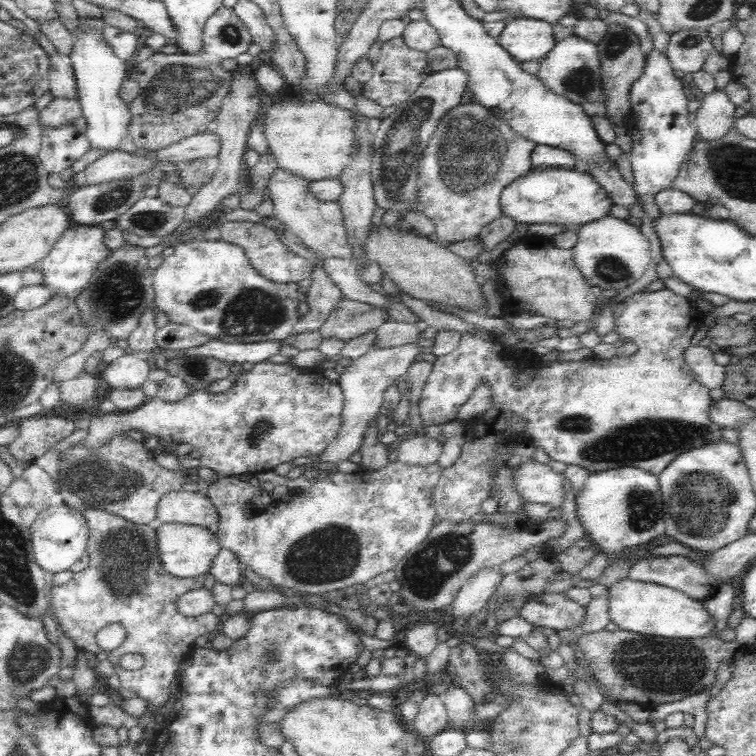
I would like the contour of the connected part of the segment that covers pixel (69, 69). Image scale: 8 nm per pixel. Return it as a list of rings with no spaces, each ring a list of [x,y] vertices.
[[[56,53],[49,56],[49,61],[49,91],[54,95],[54,99],[78,100],[77,82],[71,58]]]

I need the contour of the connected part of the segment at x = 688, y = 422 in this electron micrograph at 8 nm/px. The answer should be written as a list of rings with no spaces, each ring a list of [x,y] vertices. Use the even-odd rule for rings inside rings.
[[[667,288],[656,291],[642,290],[632,293],[632,295],[624,298],[622,302],[619,302],[616,305],[613,313],[615,331],[618,332],[621,337],[632,340],[636,343],[636,346],[638,346],[638,350],[629,357],[618,354],[611,359],[598,359],[593,356],[581,361],[552,361],[549,362],[549,367],[544,369],[543,365],[545,364],[537,364],[537,359],[539,359],[538,352],[537,357],[535,355],[528,356],[524,365],[519,368],[513,368],[513,366],[506,364],[506,361],[504,361],[505,355],[503,353],[496,353],[492,351],[493,340],[485,338],[485,336],[482,336],[480,331],[476,331],[474,334],[461,334],[461,339],[459,345],[456,347],[456,350],[453,350],[450,354],[439,356],[437,360],[433,362],[432,372],[430,372],[426,384],[422,387],[421,396],[418,400],[418,410],[424,426],[432,426],[432,424],[448,424],[448,422],[452,422],[453,420],[459,420],[457,418],[458,411],[461,409],[461,406],[464,406],[464,404],[468,402],[468,398],[472,396],[474,389],[478,386],[478,384],[480,384],[480,382],[486,381],[488,384],[491,384],[493,390],[492,408],[490,408],[489,411],[486,411],[483,415],[470,420],[471,426],[467,427],[465,430],[465,443],[462,446],[462,455],[458,458],[458,461],[456,461],[454,466],[450,466],[450,468],[446,468],[441,472],[438,483],[434,488],[433,506],[436,516],[438,516],[440,521],[450,522],[452,524],[462,524],[464,522],[472,521],[476,514],[482,512],[482,502],[491,496],[492,490],[489,488],[491,486],[491,467],[494,465],[494,461],[497,458],[493,452],[496,443],[498,443],[498,440],[496,442],[485,440],[496,438],[497,435],[500,435],[500,432],[506,428],[506,422],[510,420],[510,416],[523,416],[524,418],[527,418],[527,427],[523,430],[523,432],[518,433],[519,436],[515,436],[516,433],[510,433],[510,435],[506,436],[505,440],[500,440],[500,443],[510,442],[511,439],[514,439],[524,441],[534,447],[542,447],[551,460],[563,462],[566,465],[578,465],[585,468],[589,473],[596,473],[600,470],[634,466],[635,468],[642,468],[642,470],[646,470],[646,472],[659,476],[668,466],[670,466],[672,461],[678,458],[680,454],[684,454],[684,452],[694,450],[694,448],[699,448],[700,446],[708,446],[708,444],[725,441],[722,436],[722,430],[724,427],[716,424],[710,416],[715,402],[710,396],[710,389],[698,382],[698,379],[693,375],[692,369],[688,366],[688,363],[684,361],[684,357],[682,357],[684,348],[688,348],[688,346],[690,346],[694,332],[696,332],[696,329],[702,322],[702,313],[698,312],[695,308],[692,308],[691,301],[689,299],[680,297]],[[540,366],[542,366],[542,372],[537,374],[529,384],[522,388],[514,387],[514,384],[512,384],[512,378],[514,378],[514,374],[516,374],[517,371],[525,370],[528,367],[536,368]]]

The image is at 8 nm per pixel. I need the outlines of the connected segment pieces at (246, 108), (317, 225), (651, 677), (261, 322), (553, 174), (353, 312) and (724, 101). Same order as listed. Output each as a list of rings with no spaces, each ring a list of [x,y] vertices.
[[[237,73],[234,75],[235,79],[231,84],[230,94],[226,96],[220,113],[214,122],[214,127],[223,140],[218,156],[219,167],[216,169],[212,180],[201,186],[184,207],[184,221],[188,222],[189,228],[196,226],[202,218],[205,218],[206,214],[218,208],[222,198],[234,194],[234,190],[238,186],[238,170],[242,168],[243,156],[248,149],[246,139],[250,129],[260,117],[260,103],[264,92],[255,82],[253,75],[240,76]]]
[[[279,168],[270,174],[266,182],[266,198],[272,200],[273,216],[277,226],[288,229],[309,250],[331,258],[351,258],[352,250],[347,242],[341,206],[336,202],[318,200],[309,188],[311,181],[302,178],[285,168]]]
[[[620,628],[578,632],[578,640],[571,644],[577,658],[581,654],[586,660],[592,678],[602,683],[614,699],[634,702],[650,711],[708,688],[715,682],[721,662],[731,660],[739,645],[736,639],[723,641],[717,634],[691,641],[638,634]]]
[[[195,239],[173,246],[172,255],[165,257],[155,269],[155,306],[169,316],[171,322],[192,327],[210,339],[230,343],[284,342],[292,335],[293,326],[300,320],[299,295],[294,283],[281,284],[264,278],[251,264],[242,246],[222,240]]]
[[[580,168],[535,169],[511,182],[501,194],[503,214],[517,223],[556,224],[566,230],[576,230],[610,215],[613,206],[604,188],[592,175]]]
[[[342,296],[319,331],[323,338],[347,341],[362,336],[368,331],[375,331],[388,320],[389,316],[385,308],[356,302]]]
[[[725,89],[706,94],[701,102],[696,111],[696,127],[702,140],[720,138],[733,129],[737,107],[730,101]]]

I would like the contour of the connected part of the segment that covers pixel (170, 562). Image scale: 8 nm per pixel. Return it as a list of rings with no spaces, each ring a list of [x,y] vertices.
[[[184,524],[158,527],[157,545],[164,570],[177,578],[199,578],[206,575],[223,547],[213,531],[202,526]]]

